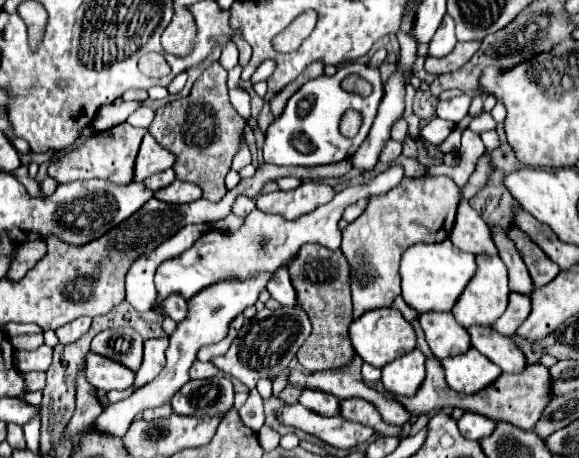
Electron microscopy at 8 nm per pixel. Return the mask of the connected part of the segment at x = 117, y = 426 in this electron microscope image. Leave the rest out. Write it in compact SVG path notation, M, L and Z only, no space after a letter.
M261 274L261 276L255 276L255 278L247 278L243 282L237 282L237 280L219 282L219 284L213 284L211 288L205 288L197 296L193 296L193 300L189 300L187 318L177 324L177 330L169 336L171 342L169 342L169 348L167 348L167 364L161 370L161 374L153 382L149 382L145 388L141 388L133 396L129 396L127 400L115 402L109 408L105 408L101 412L101 416L93 422L93 428L97 428L99 432L105 432L105 434L113 434L113 436L125 436L125 432L131 426L137 412L143 412L147 408L157 408L157 406L169 402L171 396L185 382L189 382L189 368L195 362L197 350L205 344L215 344L219 340L223 340L227 336L229 322L237 314L241 314L247 306L253 306L257 302L259 292L265 288L265 284L271 276L273 274Z

